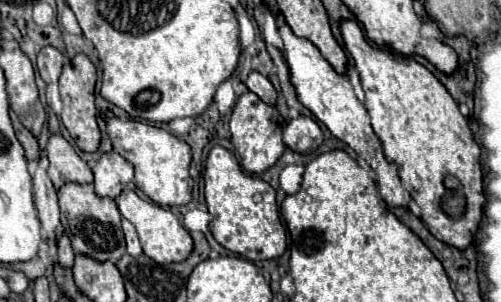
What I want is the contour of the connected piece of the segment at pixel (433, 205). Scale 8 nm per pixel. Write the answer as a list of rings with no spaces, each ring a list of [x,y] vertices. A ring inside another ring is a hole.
[[[341,19],[341,35],[361,77],[365,107],[371,115],[373,129],[381,143],[385,141],[385,159],[399,167],[399,177],[413,201],[421,207],[421,221],[429,227],[431,235],[447,245],[465,249],[477,233],[485,204],[481,149],[473,141],[467,119],[459,113],[449,91],[427,67],[411,57],[369,45],[361,27],[353,19]],[[445,175],[455,175],[463,185],[467,205],[465,213],[459,217],[447,215],[441,207]]]

